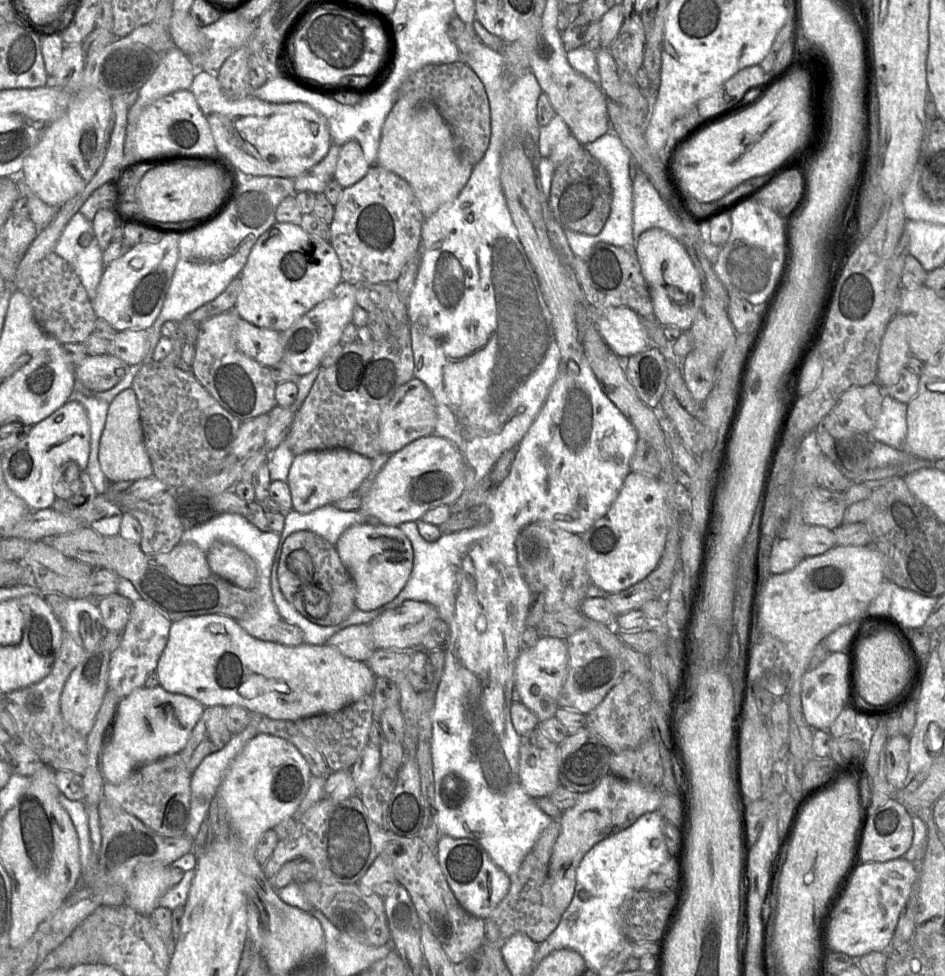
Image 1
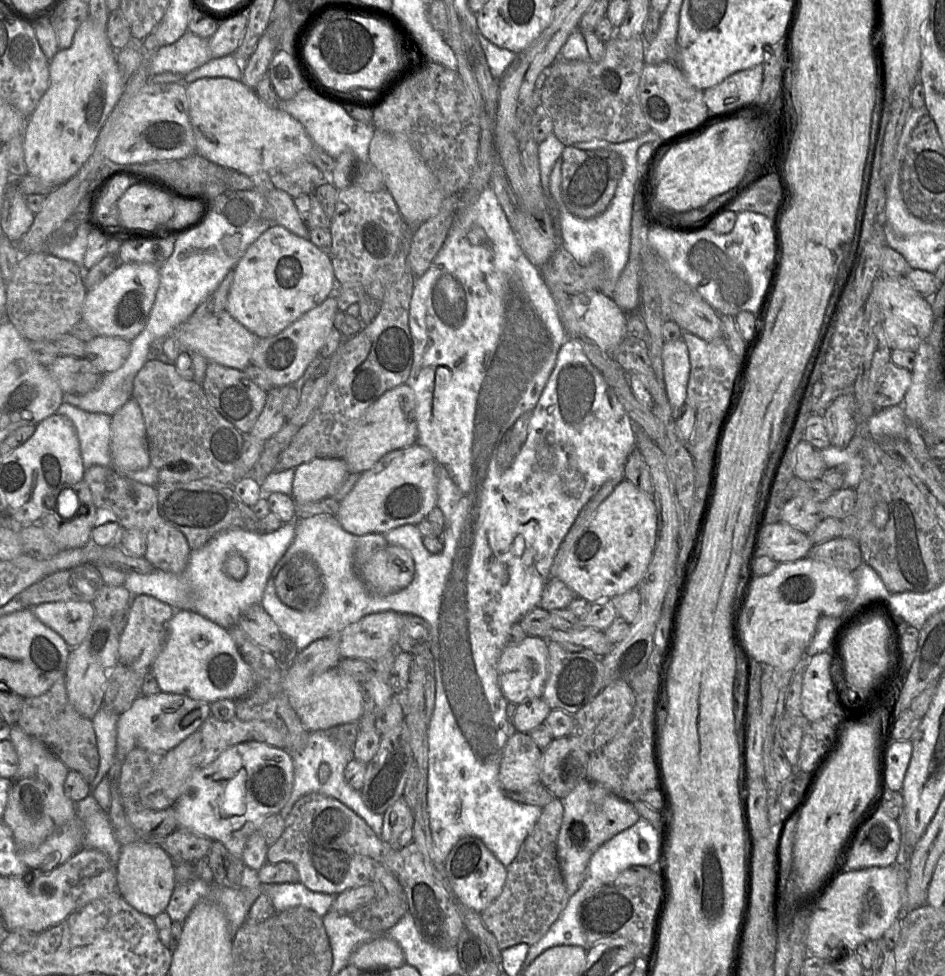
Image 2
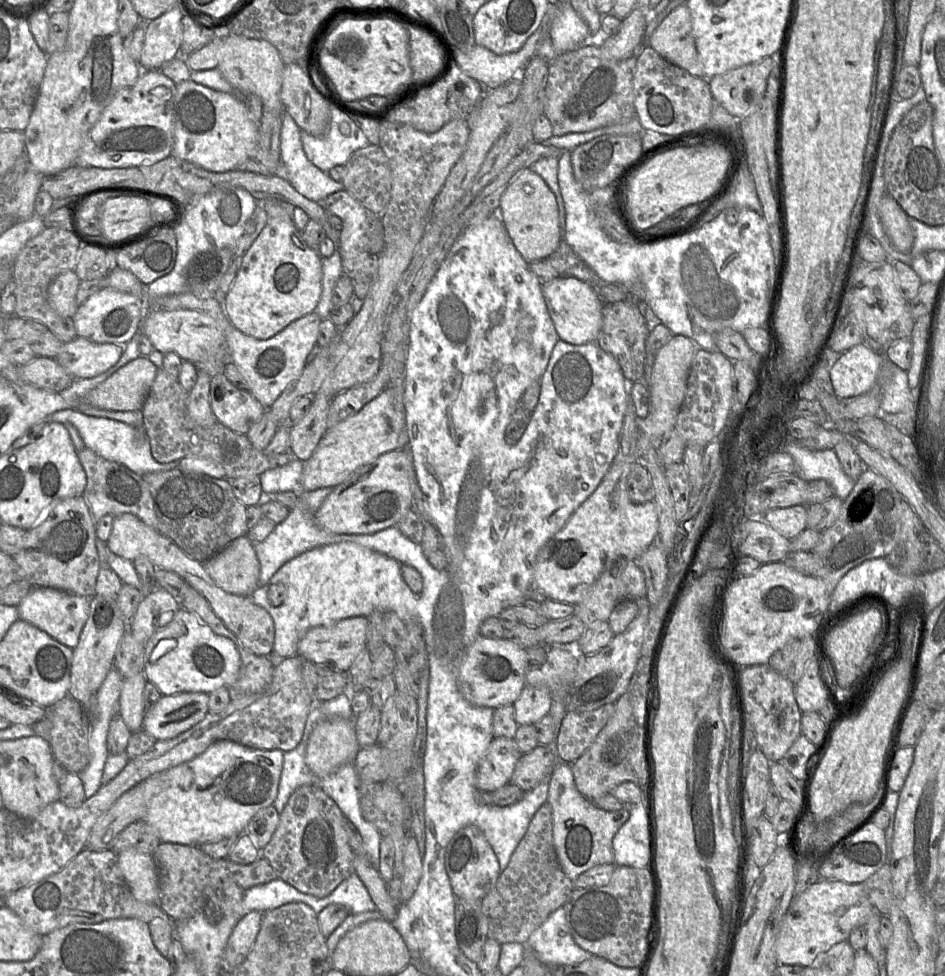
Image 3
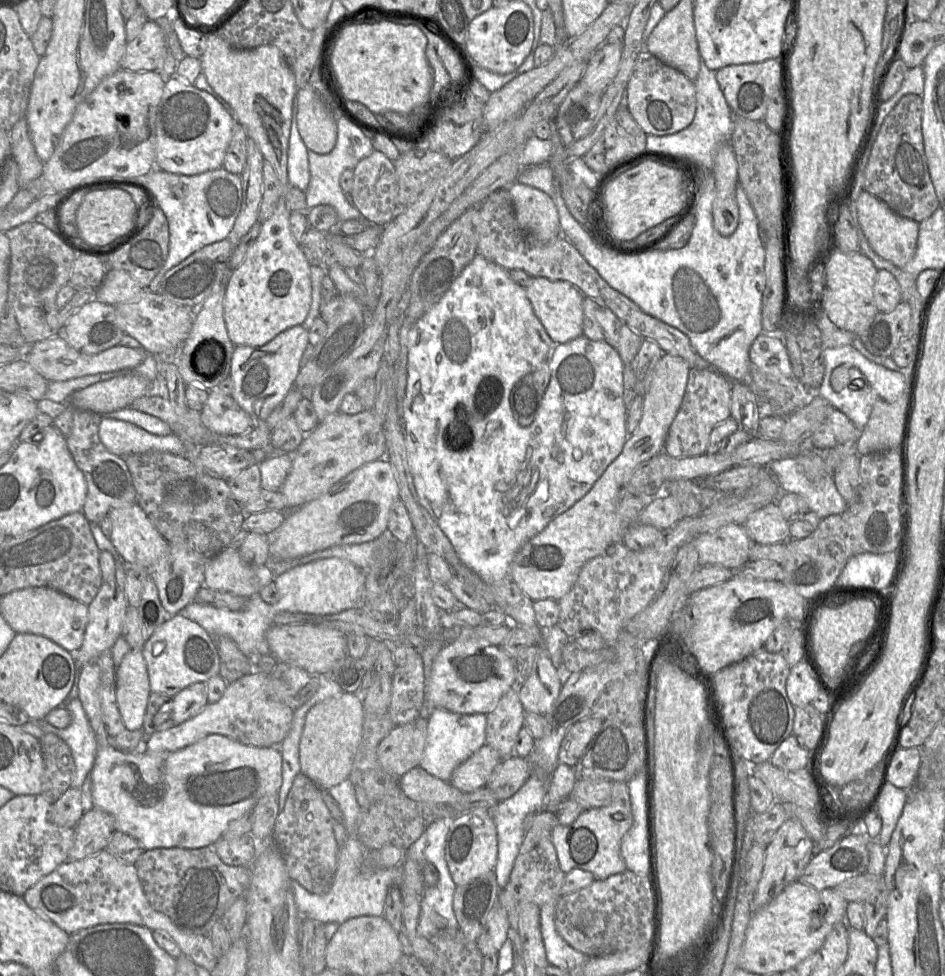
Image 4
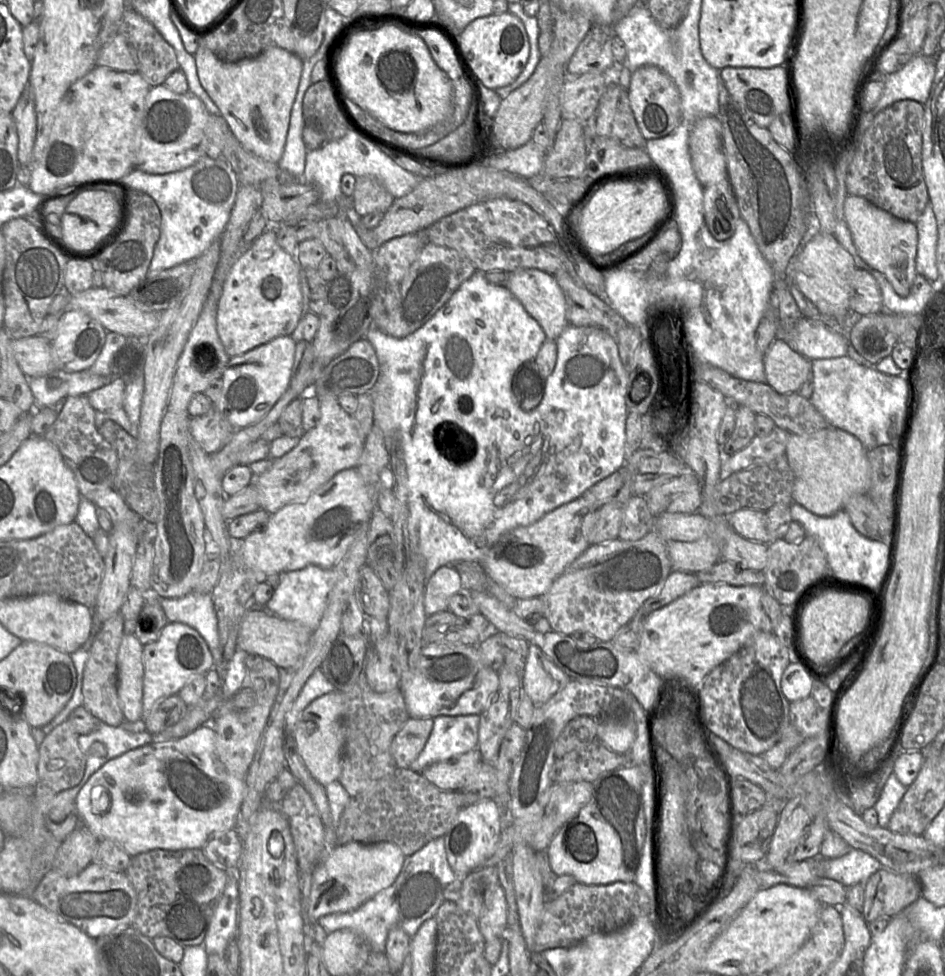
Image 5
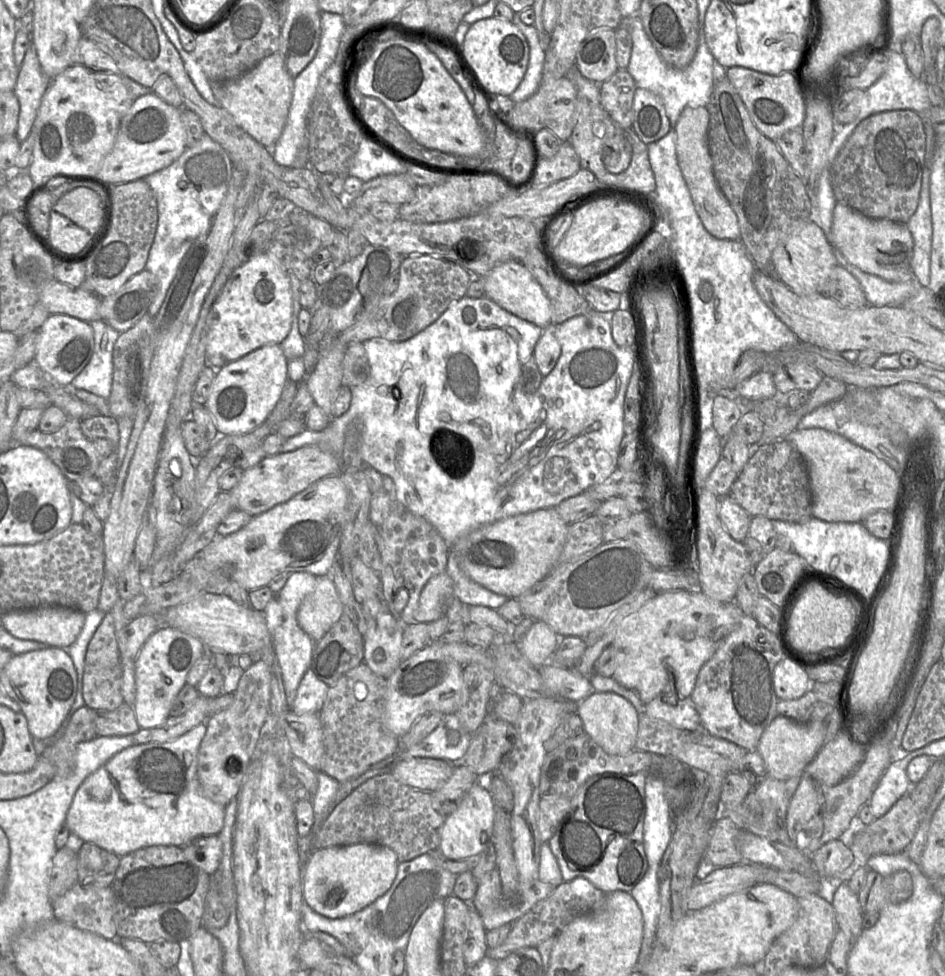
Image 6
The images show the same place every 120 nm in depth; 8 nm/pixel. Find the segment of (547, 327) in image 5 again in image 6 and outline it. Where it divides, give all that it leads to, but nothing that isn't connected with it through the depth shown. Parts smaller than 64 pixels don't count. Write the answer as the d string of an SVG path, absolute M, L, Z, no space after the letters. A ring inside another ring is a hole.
M509 260L502 262L486 274L483 280L484 297L492 300L501 308L541 328L551 324L552 309L550 300L540 283L521 261Z

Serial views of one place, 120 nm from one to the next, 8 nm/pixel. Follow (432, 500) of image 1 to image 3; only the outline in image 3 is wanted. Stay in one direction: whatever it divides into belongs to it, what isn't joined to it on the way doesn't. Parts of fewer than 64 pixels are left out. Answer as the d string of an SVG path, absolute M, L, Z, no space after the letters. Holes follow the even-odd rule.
M408 449L384 453L334 487L314 513L314 519L323 529L345 535L369 535L395 526L410 510L413 480L415 467Z

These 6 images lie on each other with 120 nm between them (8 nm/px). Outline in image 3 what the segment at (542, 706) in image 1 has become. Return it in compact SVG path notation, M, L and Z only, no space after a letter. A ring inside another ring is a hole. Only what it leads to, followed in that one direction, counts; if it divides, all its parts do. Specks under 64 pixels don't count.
M478 636L469 647L459 667L458 689L472 705L493 710L512 705L526 687L527 649L513 640Z

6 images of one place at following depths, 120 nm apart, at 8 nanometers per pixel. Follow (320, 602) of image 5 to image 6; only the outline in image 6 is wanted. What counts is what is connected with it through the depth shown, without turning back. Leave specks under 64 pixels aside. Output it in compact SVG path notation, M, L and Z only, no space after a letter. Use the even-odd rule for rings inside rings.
M291 572L285 585L273 597L263 610L272 645L281 670L286 702L290 709L296 696L298 686L305 672L309 669L312 650L316 642L305 633L297 623L296 614L303 598L312 592L317 583L317 576L309 572Z

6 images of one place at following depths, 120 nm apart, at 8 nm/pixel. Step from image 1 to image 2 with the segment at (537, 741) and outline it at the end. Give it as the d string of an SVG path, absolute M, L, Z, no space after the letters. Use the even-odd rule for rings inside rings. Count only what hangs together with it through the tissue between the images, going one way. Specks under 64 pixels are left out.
M514 731L500 764L499 782L504 791L522 791L540 782L543 750L528 733Z

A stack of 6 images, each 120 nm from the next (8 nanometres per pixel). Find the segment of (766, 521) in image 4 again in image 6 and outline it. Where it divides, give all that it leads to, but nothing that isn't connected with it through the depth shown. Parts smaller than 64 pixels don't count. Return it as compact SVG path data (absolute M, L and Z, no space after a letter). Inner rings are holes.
M730 496L719 498L719 517L724 528L734 540L743 542L752 516Z

